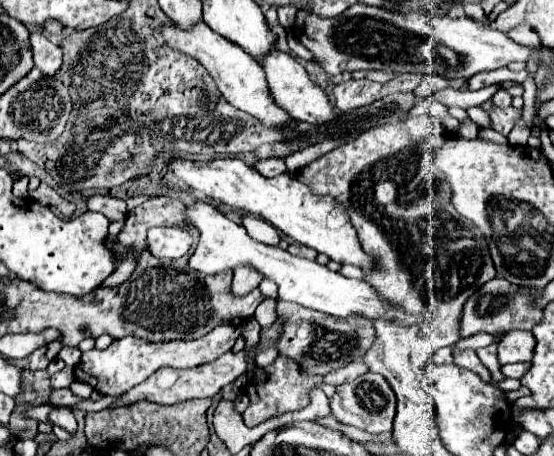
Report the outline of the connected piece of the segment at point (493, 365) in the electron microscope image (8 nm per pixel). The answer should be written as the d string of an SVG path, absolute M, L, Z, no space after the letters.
M499 340L491 344L491 351L485 351L485 354L479 354L477 356L486 368L489 368L489 372L491 372L491 376L493 376L495 380L503 380L503 374L500 372L500 364L497 358L498 342Z

